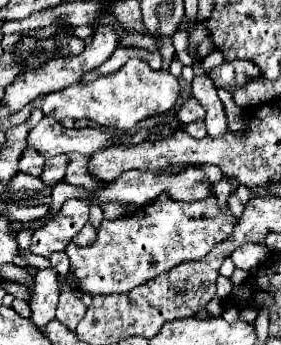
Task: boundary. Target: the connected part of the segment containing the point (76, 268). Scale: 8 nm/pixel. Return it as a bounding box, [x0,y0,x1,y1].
[66,196,236,296]

